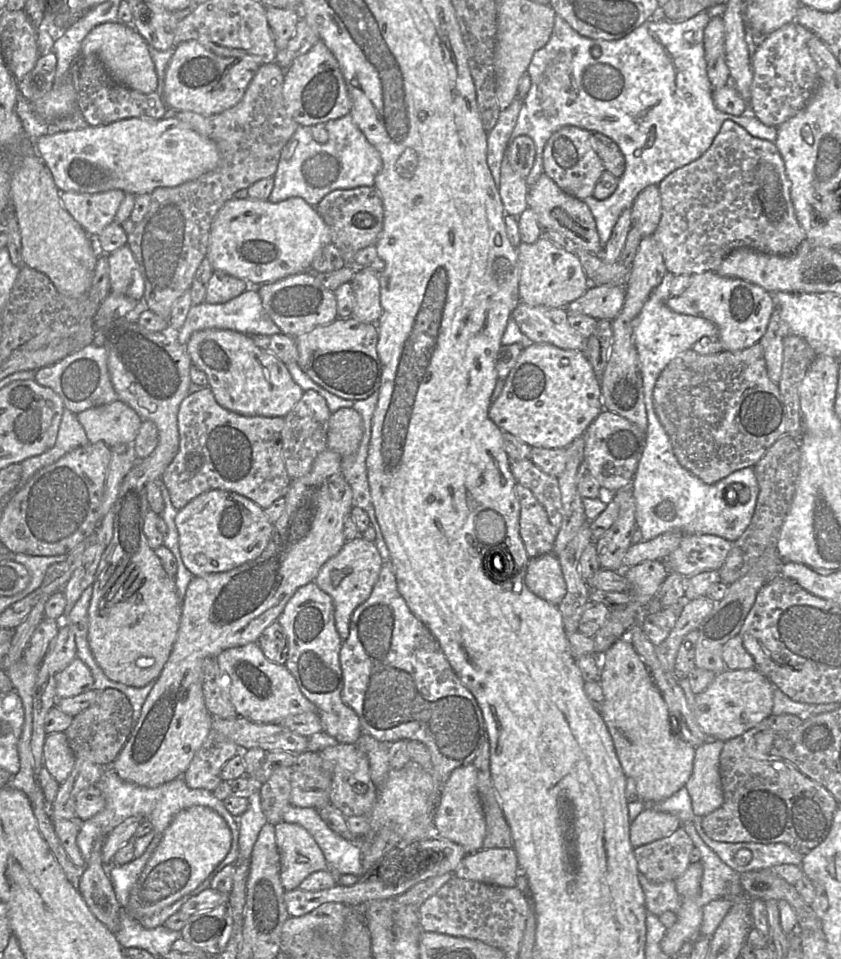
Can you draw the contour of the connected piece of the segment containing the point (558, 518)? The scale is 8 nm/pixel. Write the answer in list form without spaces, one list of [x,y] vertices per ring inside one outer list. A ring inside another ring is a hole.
[[[531,460],[511,461],[511,471],[516,483],[520,483],[531,490],[545,509],[550,524],[558,532],[563,519],[558,478],[546,474]]]

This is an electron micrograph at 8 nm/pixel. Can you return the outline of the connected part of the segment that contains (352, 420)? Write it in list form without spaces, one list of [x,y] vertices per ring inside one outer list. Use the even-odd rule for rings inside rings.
[[[340,408],[331,414],[328,423],[328,448],[342,458],[354,456],[363,435],[363,420],[353,408]]]

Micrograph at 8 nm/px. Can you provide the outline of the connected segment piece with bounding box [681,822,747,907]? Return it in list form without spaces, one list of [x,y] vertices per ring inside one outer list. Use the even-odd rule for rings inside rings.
[[[692,822],[681,826],[700,850],[703,875],[697,904],[702,907],[708,902],[729,895],[747,894],[740,883],[740,873],[731,869],[709,848],[699,836]]]

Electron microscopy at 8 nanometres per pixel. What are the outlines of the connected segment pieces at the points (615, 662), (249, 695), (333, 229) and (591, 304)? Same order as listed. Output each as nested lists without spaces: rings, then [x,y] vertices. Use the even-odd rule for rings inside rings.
[[[628,636],[617,640],[600,657],[599,683],[604,694],[603,705],[599,712],[610,733],[616,756],[625,776],[635,782],[639,800],[662,801],[685,787],[692,774],[695,747],[678,735],[680,731],[678,724],[673,721],[648,667],[636,652]]]
[[[258,642],[226,649],[216,656],[216,662],[223,677],[229,679],[228,692],[239,716],[256,723],[278,724],[289,716],[317,713],[316,706],[302,694],[287,667],[268,660]]]
[[[375,185],[333,190],[321,199],[316,210],[328,226],[331,243],[339,249],[345,265],[353,264],[358,250],[376,244],[383,228],[384,207]]]
[[[622,285],[590,286],[577,300],[571,302],[568,314],[583,314],[596,320],[613,321],[622,310],[626,299],[626,289]]]

